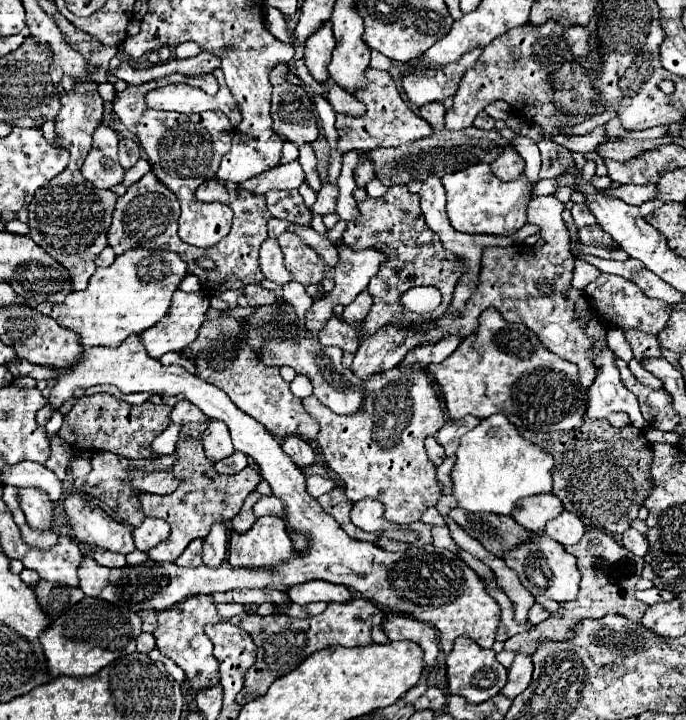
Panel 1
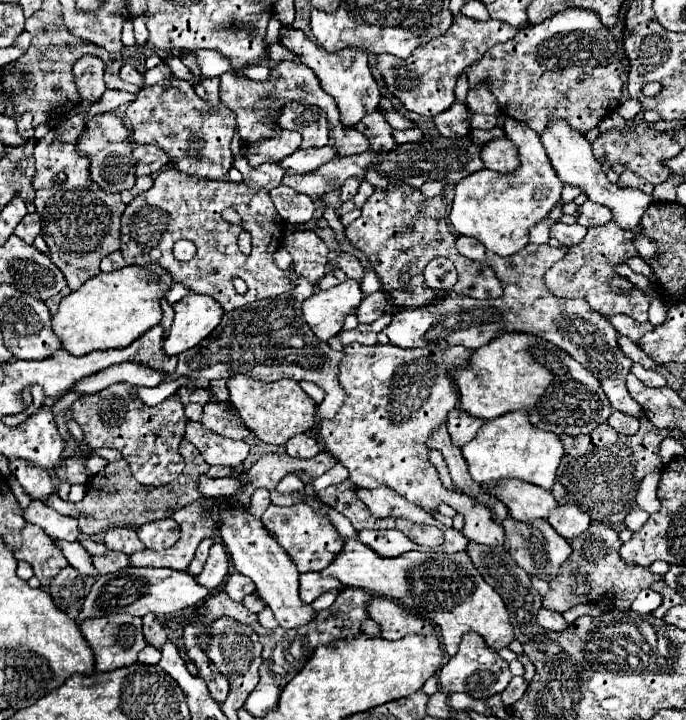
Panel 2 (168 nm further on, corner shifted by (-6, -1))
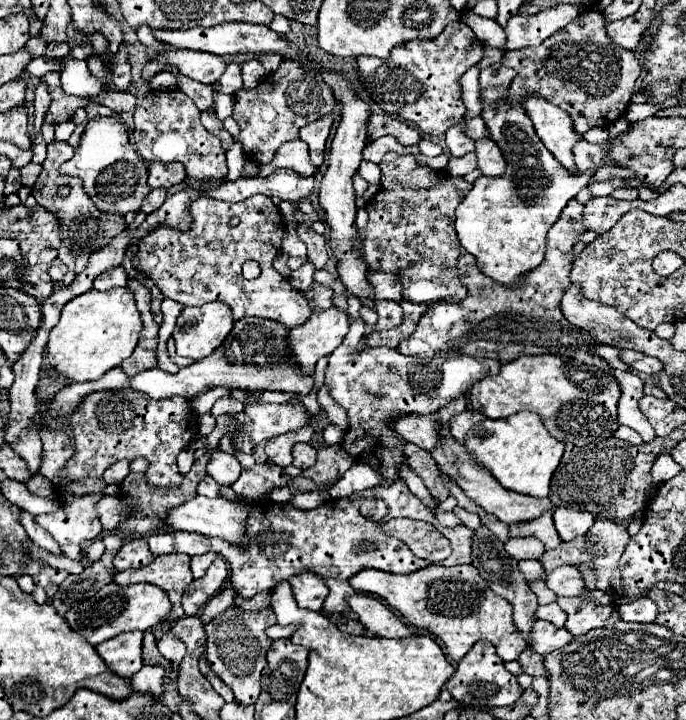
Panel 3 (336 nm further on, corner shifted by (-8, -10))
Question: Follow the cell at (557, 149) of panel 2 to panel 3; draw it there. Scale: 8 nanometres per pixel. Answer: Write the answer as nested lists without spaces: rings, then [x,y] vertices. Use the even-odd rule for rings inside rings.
[[[532,93],[522,99],[522,107],[526,109],[526,115],[532,119],[534,129],[540,137],[540,141],[546,145],[546,149],[570,171],[576,173],[572,147],[582,139],[574,133],[570,115],[556,107],[554,103],[548,103],[544,97]]]

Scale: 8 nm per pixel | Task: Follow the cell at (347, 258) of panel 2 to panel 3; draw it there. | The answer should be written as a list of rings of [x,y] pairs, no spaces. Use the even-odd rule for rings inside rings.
[[[368,273],[368,281],[374,287],[376,299],[390,299],[396,303],[402,303],[402,283],[398,275],[392,273]]]

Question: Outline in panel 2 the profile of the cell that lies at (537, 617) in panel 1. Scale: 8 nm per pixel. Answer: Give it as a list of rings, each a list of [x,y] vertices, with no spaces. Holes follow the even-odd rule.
[[[540,608],[540,612],[538,612],[538,622],[540,622],[540,626],[546,628],[546,630],[556,630],[556,632],[560,632],[560,630],[566,628],[566,622],[564,622],[562,614],[558,614],[558,612],[550,610],[550,608]]]

